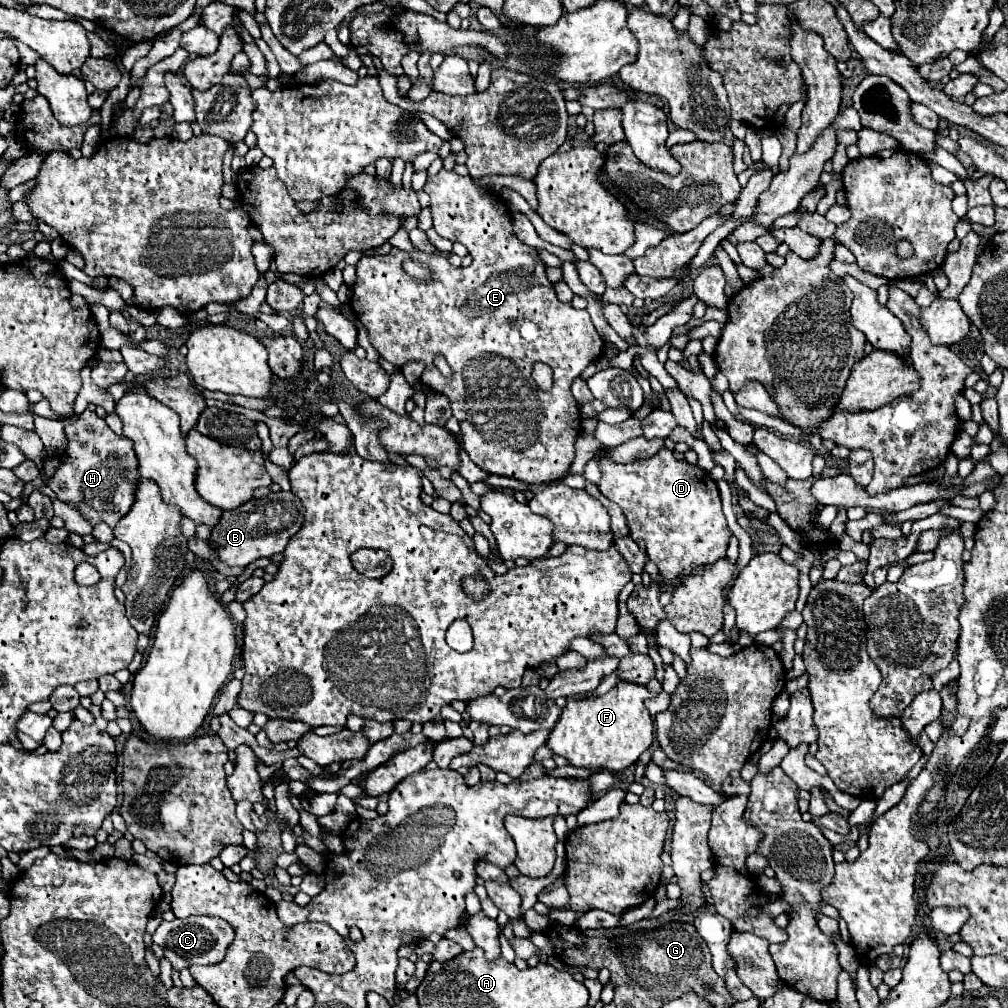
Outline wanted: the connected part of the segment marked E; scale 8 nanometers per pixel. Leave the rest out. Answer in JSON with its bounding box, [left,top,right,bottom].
[350,169,604,483]

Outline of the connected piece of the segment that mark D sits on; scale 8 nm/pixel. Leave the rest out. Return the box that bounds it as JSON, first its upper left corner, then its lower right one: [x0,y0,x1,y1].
[600,447,730,581]

